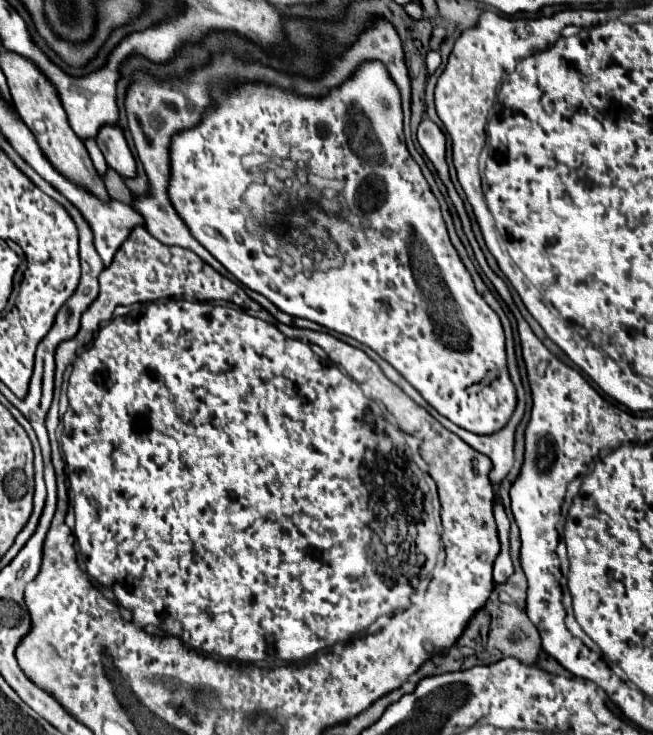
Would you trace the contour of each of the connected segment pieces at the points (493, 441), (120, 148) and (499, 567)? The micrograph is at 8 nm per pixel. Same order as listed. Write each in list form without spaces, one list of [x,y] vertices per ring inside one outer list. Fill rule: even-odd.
[[[519,404],[513,418],[509,420],[509,424],[495,432],[495,434],[489,434],[489,436],[479,436],[479,434],[473,434],[473,432],[467,432],[463,430],[461,426],[453,424],[451,420],[447,420],[445,416],[439,416],[437,420],[451,432],[455,432],[457,436],[461,436],[461,440],[465,440],[471,448],[475,448],[477,452],[485,454],[491,458],[493,462],[493,468],[511,468],[513,466],[513,460],[515,460],[515,452],[513,452],[513,446],[515,446],[515,428],[519,426],[523,418],[523,406]]]
[[[115,124],[101,126],[97,134],[97,146],[103,152],[109,168],[117,170],[121,176],[135,176],[135,158],[125,142],[123,132]]]
[[[501,550],[497,560],[495,560],[495,568],[493,568],[493,580],[495,584],[503,584],[507,582],[507,578],[513,574],[513,562],[509,556],[509,550]]]

